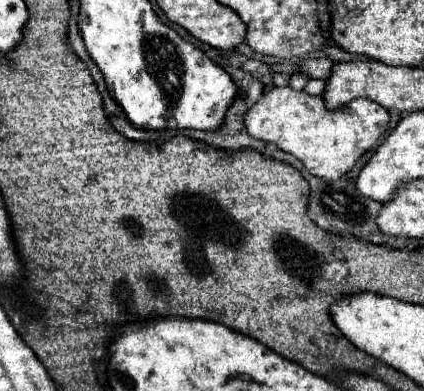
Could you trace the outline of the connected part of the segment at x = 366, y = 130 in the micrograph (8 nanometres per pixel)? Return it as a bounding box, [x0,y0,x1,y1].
[245,87,389,181]

